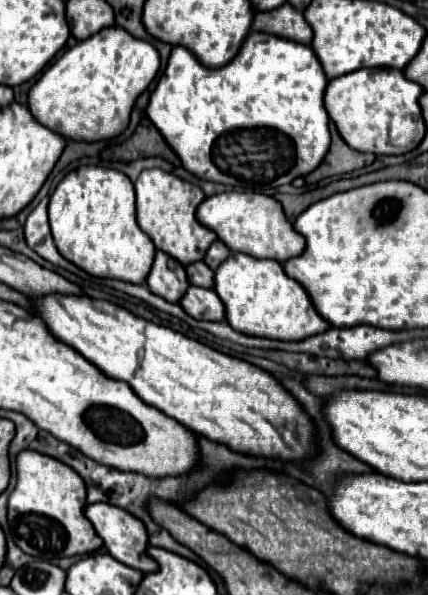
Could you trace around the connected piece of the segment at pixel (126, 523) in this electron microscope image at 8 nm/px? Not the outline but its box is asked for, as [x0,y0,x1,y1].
[85,503,157,573]

